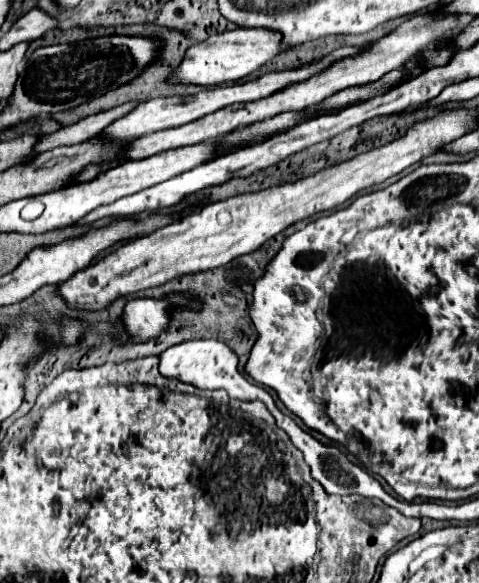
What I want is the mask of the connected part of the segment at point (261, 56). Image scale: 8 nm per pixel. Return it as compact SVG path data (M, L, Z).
M236 27L232 31L212 35L206 41L192 45L186 51L182 65L170 77L170 81L172 83L194 83L194 85L204 85L204 87L214 87L220 83L234 83L234 81L244 79L252 71L260 69L262 65L272 61L276 55L288 49L290 47L282 41L282 35L278 31L268 31L262 27Z

